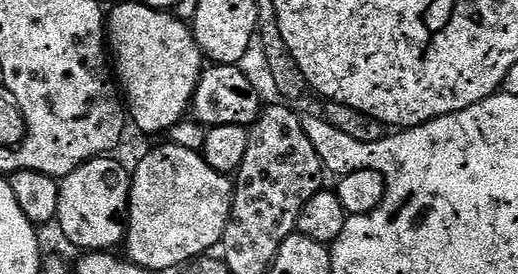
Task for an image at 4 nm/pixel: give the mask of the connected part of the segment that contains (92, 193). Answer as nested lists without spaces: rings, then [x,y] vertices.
[[[109,155],[98,156],[82,164],[72,174],[61,177],[60,210],[57,227],[62,227],[66,240],[78,250],[101,252],[114,250],[126,239],[126,211],[130,203],[131,173]]]

